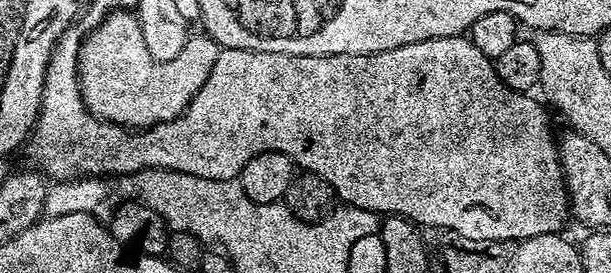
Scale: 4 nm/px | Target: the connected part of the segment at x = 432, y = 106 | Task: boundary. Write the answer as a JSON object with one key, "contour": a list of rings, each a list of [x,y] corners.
{"contour":[[[465,34],[429,39],[423,43],[404,45],[375,55],[285,55],[228,47],[219,50],[216,65],[212,65],[208,81],[204,81],[200,93],[196,93],[194,100],[186,106],[184,114],[167,123],[159,123],[153,129],[131,133],[117,123],[106,123],[102,119],[97,119],[85,107],[82,103],[82,87],[78,82],[78,56],[73,50],[68,51],[62,47],[51,53],[46,66],[42,108],[25,144],[24,152],[26,151],[27,157],[35,163],[31,164],[51,180],[73,181],[83,177],[103,177],[102,175],[134,177],[139,171],[147,169],[179,171],[205,179],[237,180],[244,165],[248,165],[248,161],[252,161],[254,155],[265,151],[278,151],[281,155],[288,156],[303,172],[318,175],[324,181],[328,181],[335,196],[339,200],[343,199],[343,204],[356,207],[360,211],[381,213],[383,216],[402,216],[414,225],[423,223],[426,227],[447,227],[447,232],[467,240],[475,238],[480,244],[486,245],[488,242],[498,243],[501,239],[521,241],[537,235],[552,235],[561,232],[562,222],[568,219],[566,180],[562,177],[562,160],[558,157],[556,135],[550,132],[547,108],[541,102],[538,104],[534,97],[530,93],[508,89],[508,85],[504,85],[504,81],[500,81],[500,77],[494,72],[494,60],[484,57],[484,53],[480,53],[480,49],[476,49],[476,45],[472,45],[472,41]]]}

